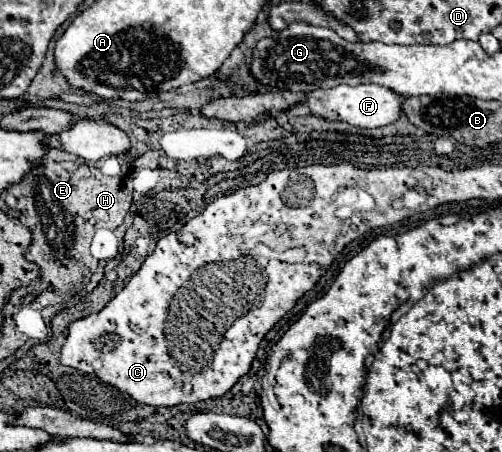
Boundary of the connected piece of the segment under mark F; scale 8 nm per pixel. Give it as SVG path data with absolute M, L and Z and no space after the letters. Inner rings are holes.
M359 84L359 86L335 86L335 88L327 88L327 90L313 90L307 94L307 98L303 102L299 102L301 106L309 108L311 116L323 118L323 120L343 120L351 126L357 128L379 128L379 126L387 126L391 122L395 122L401 116L401 102L403 96L393 94L393 90L385 88L385 86L377 86L377 84Z

